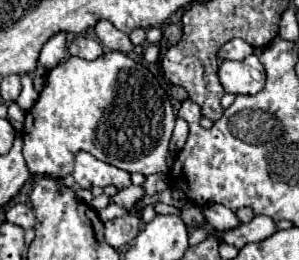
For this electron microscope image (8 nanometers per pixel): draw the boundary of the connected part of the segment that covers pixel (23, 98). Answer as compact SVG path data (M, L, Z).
M32 74L20 76L20 80L22 80L22 92L20 92L16 104L18 104L22 110L28 110L28 108L32 108L32 104L36 102L38 90L34 88L34 76L32 76Z

